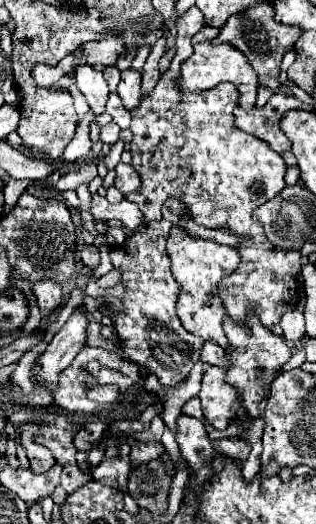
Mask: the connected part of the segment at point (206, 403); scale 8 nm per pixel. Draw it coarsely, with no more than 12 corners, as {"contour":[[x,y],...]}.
{"contour":[[224,368],[202,376],[202,412],[226,430],[238,410],[238,392],[224,380]]}

